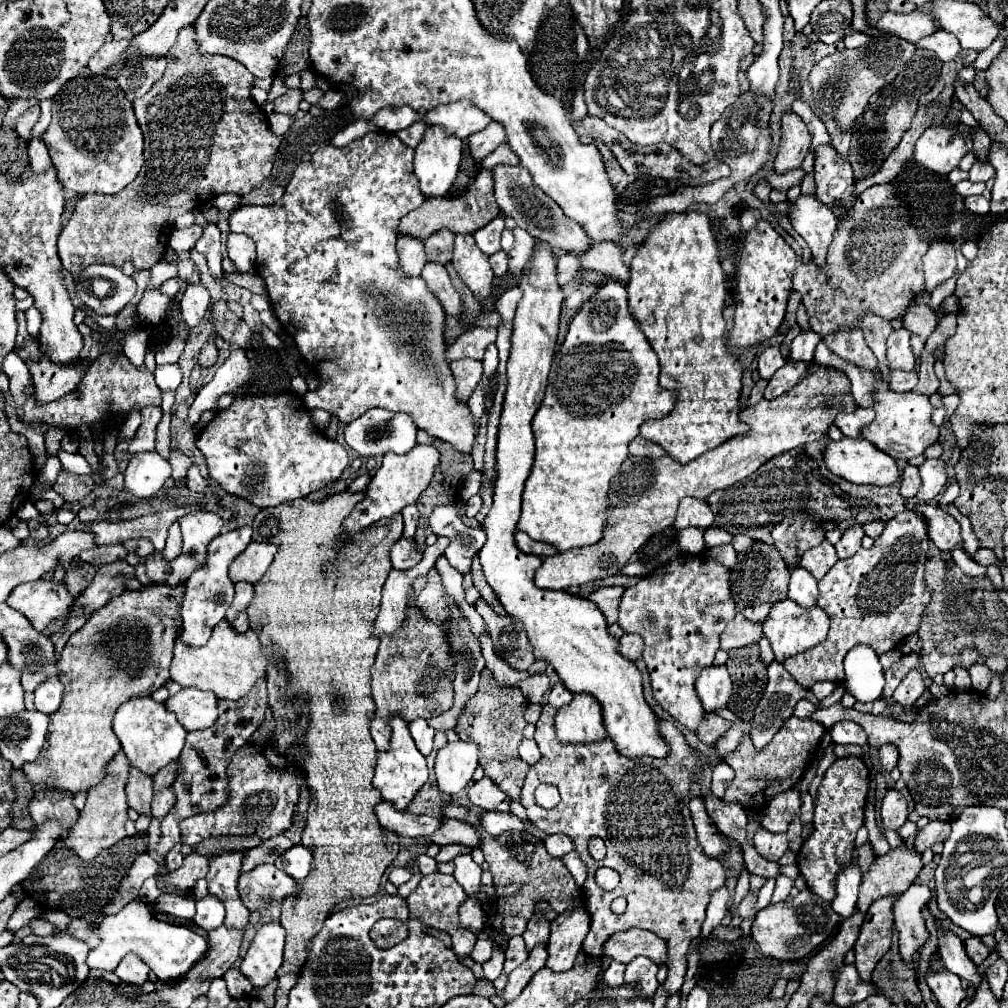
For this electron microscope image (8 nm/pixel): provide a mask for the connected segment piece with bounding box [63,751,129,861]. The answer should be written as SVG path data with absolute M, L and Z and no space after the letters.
M117 751L115 757L111 759L111 763L107 765L107 771L105 771L105 777L101 779L101 783L91 787L91 791L87 793L87 801L85 801L83 811L79 811L79 819L75 823L75 829L71 829L67 839L63 839L63 845L67 849L75 851L75 855L79 855L81 859L91 861L99 851L109 849L117 841L127 837L127 833L125 833L127 807L129 807L127 799L125 799L127 775L129 775L129 761L123 751Z

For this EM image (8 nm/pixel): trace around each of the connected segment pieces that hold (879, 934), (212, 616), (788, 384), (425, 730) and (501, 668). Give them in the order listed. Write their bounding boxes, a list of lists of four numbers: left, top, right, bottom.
[[855,895,899,981],[181,527,251,647],[765,361,811,399],[409,719,435,755],[481,627,527,685]]

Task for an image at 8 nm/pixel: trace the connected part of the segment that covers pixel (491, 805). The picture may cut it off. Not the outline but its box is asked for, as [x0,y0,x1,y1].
[469,775,509,811]

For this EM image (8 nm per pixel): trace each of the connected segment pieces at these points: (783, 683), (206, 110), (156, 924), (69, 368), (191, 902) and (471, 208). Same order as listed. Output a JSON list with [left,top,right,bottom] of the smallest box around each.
[[751,661,809,751],[59,25,281,277],[89,901,209,983],[27,351,85,405],[151,893,195,920],[399,169,499,239]]

